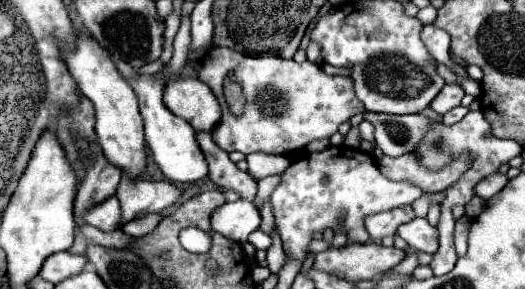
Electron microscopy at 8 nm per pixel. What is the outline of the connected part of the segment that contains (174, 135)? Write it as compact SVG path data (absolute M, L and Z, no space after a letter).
M139 75L139 81L129 81L133 91L137 93L139 111L145 121L145 141L153 153L155 163L159 165L165 179L171 183L195 183L209 175L209 167L205 161L205 155L199 149L199 143L195 139L195 129L189 127L189 123L177 115L173 115L161 101L165 83L159 81L155 75Z

